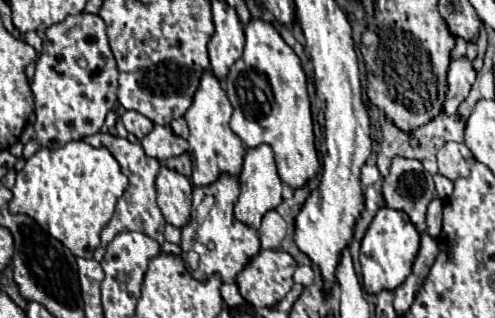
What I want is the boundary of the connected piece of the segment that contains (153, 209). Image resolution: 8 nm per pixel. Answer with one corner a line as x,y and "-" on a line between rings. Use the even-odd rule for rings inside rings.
99,132
99,134
87,136
87,138
83,138
83,142
91,144
91,146
109,148
111,154
117,158
117,162
121,164
121,172
129,178
129,186
127,186
125,194
119,198
113,218
101,230
101,246
107,246
113,240
115,234
119,234
123,230
131,230
131,228
139,228
141,232
145,232
147,236
151,236
153,240
163,244
165,242
165,238
163,238
165,218
163,218
163,214
161,214
161,210
157,208
157,202
155,202
155,178
157,178
157,172
159,172
161,164
155,158
147,158
147,154
145,154
141,144
131,144
129,140
119,138
119,136
111,136
107,132

